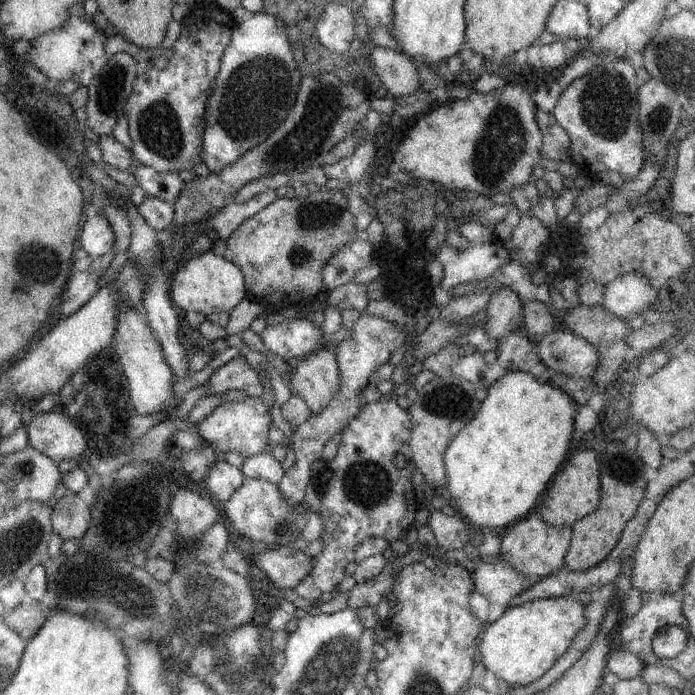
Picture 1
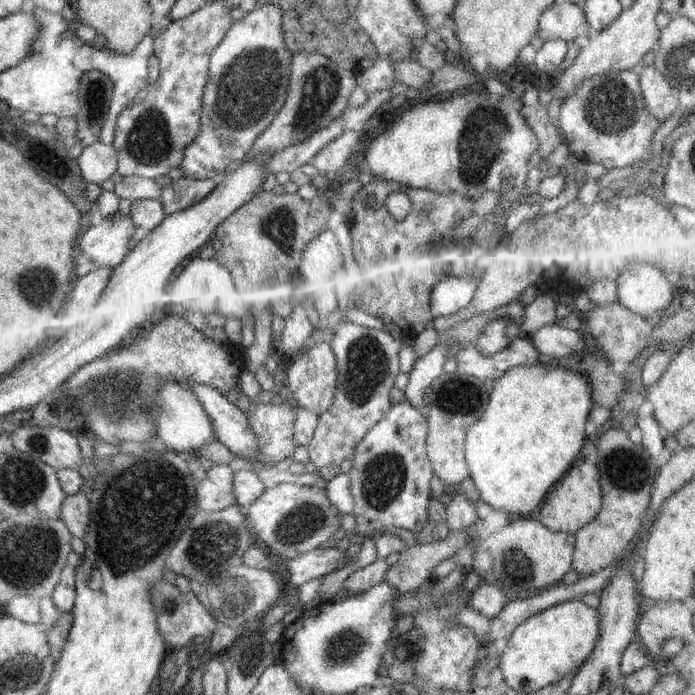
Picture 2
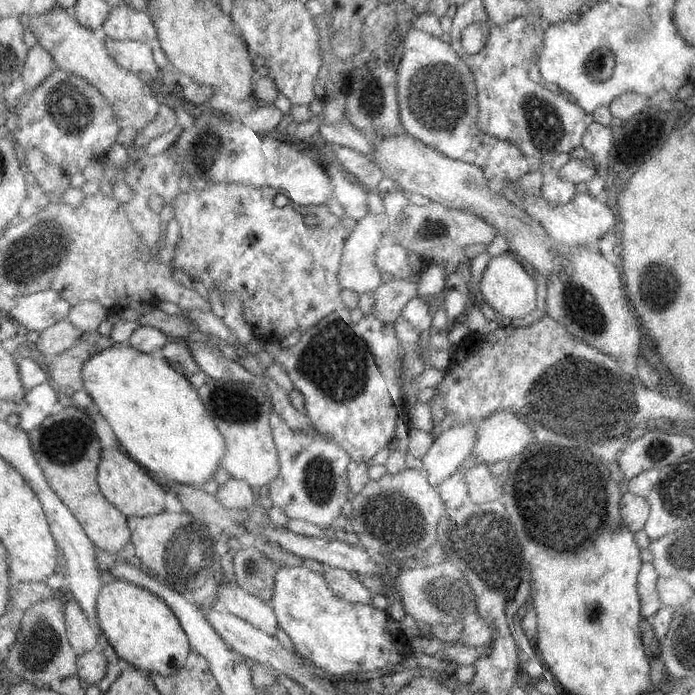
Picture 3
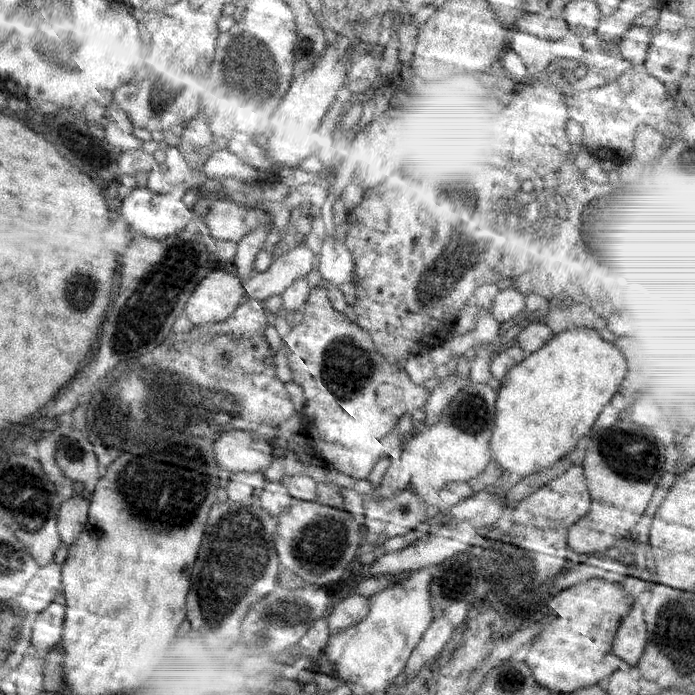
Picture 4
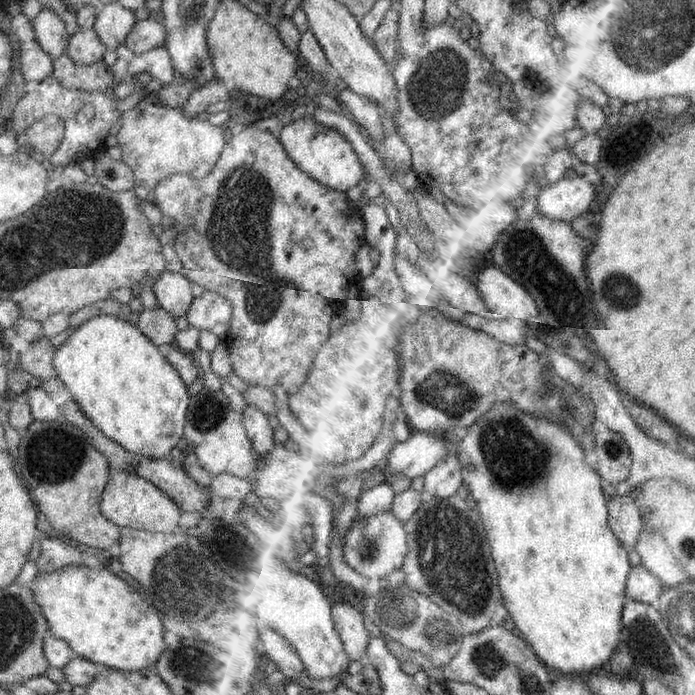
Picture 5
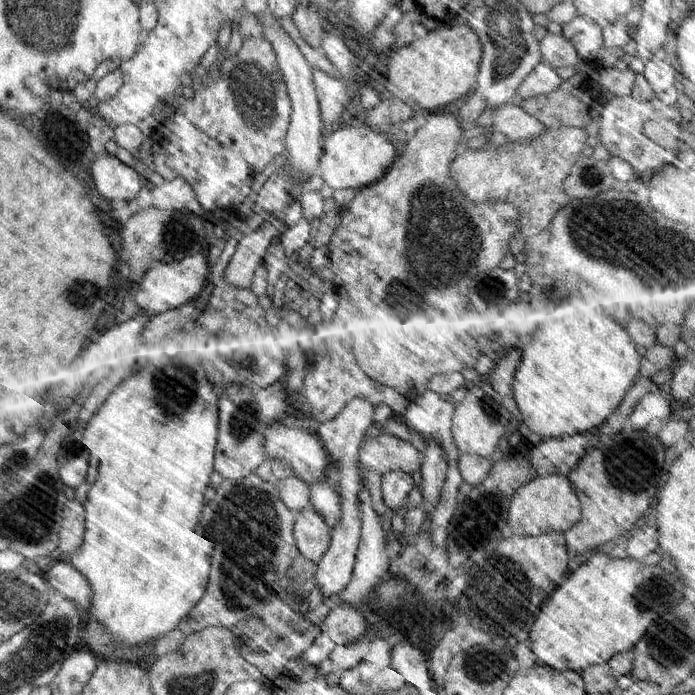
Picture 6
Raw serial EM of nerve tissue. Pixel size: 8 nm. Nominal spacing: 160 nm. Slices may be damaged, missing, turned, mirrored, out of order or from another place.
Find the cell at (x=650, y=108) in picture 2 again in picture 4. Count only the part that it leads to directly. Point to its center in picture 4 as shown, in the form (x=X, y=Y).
(x=633, y=44)

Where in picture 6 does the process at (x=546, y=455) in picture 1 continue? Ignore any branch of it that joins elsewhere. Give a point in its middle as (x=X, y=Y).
(x=575, y=373)

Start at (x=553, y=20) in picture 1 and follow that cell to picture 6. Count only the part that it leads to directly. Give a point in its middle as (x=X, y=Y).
(x=555, y=50)

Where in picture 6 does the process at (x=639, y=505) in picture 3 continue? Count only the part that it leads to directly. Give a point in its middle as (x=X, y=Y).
(x=72, y=527)

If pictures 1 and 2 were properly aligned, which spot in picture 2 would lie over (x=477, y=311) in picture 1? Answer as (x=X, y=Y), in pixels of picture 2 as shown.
(x=476, y=310)

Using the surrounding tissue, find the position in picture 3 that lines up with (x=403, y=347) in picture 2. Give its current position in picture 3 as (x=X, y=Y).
(x=289, y=342)

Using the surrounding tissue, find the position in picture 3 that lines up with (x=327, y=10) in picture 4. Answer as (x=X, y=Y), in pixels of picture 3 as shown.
(x=352, y=44)

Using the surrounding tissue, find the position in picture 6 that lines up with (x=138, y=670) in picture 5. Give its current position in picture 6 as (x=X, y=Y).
(x=543, y=675)

